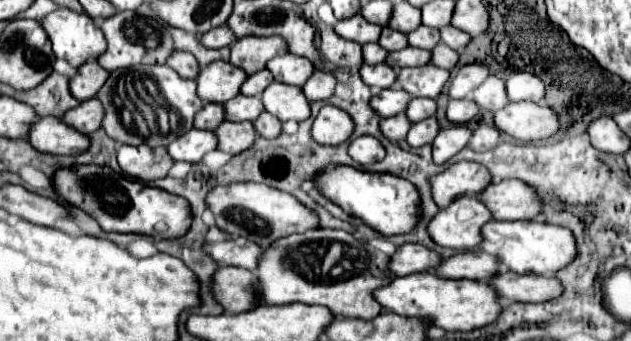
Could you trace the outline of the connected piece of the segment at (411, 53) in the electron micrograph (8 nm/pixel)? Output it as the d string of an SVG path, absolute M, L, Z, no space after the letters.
M408 46L406 50L390 52L390 56L386 58L386 64L390 64L392 68L426 66L426 64L430 64L430 50L422 50L422 48L412 48L412 46Z

